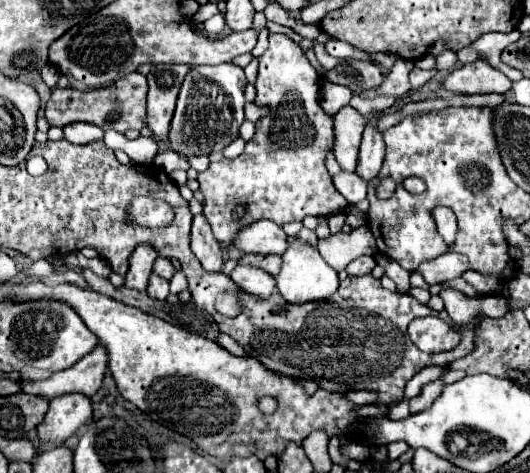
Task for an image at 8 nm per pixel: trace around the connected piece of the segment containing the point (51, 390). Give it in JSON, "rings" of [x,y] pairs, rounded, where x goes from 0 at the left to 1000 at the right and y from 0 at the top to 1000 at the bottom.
{"rings":[[[185,729],[170,751],[155,755],[132,780],[109,784],[83,805],[42,810],[42,827],[57,835],[83,835],[91,844],[121,831],[158,831],[170,839],[189,822],[200,780],[204,780],[204,742],[196,729]]]}

